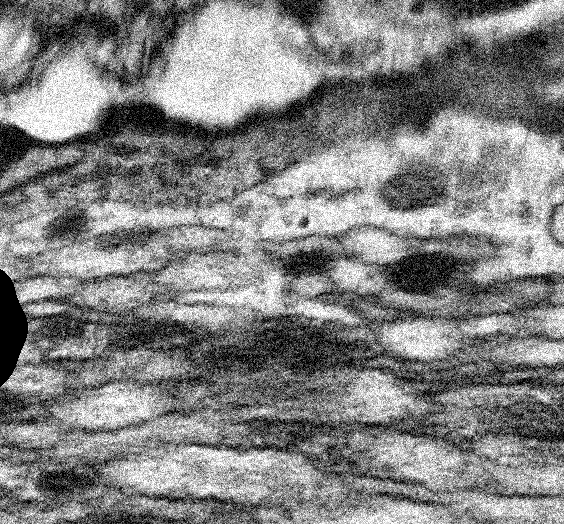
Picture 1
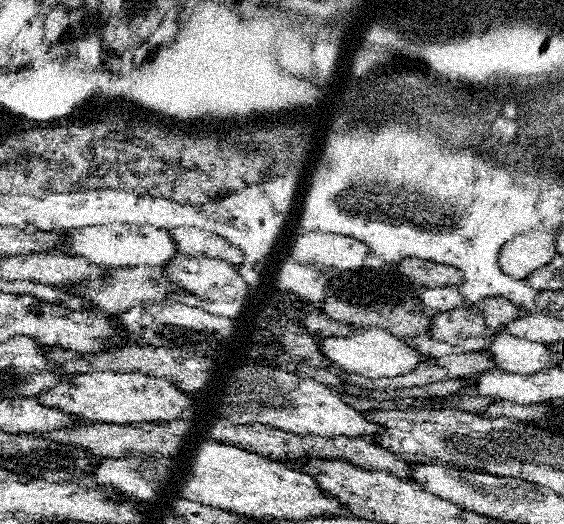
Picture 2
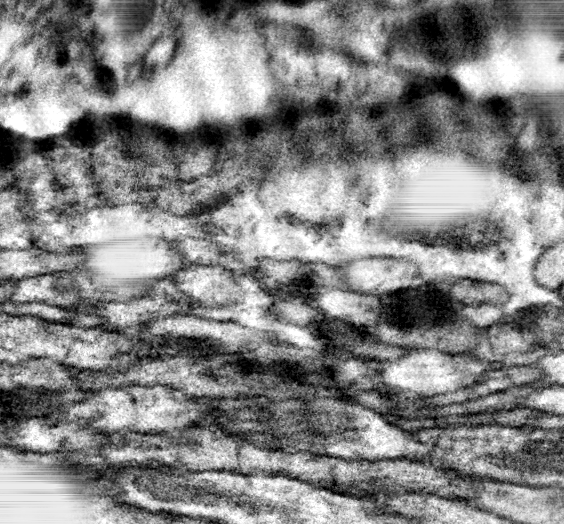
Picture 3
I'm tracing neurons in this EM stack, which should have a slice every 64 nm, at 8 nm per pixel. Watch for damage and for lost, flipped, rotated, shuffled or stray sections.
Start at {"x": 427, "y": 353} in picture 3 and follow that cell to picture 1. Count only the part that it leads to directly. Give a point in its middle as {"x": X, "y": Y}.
{"x": 425, "y": 340}

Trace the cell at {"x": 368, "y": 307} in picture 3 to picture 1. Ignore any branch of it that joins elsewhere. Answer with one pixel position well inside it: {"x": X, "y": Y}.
{"x": 362, "y": 279}

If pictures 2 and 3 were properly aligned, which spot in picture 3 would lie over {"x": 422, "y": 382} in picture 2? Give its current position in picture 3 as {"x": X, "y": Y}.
{"x": 461, "y": 399}

